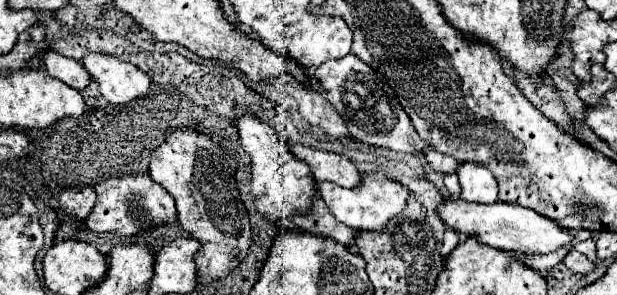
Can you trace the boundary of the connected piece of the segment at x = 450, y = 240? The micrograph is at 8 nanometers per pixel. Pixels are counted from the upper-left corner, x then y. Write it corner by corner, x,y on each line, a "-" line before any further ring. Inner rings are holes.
446,232
444,234
444,244
442,244
442,258
446,260
446,256
458,246
458,242
460,242
460,236
456,236
454,232

